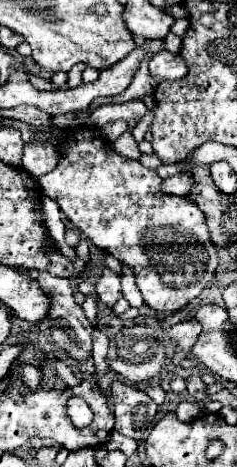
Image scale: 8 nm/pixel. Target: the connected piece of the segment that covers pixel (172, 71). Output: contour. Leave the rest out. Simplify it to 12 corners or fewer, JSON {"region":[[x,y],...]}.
{"region":[[162,51],[150,61],[157,82],[186,75],[182,57]]}

